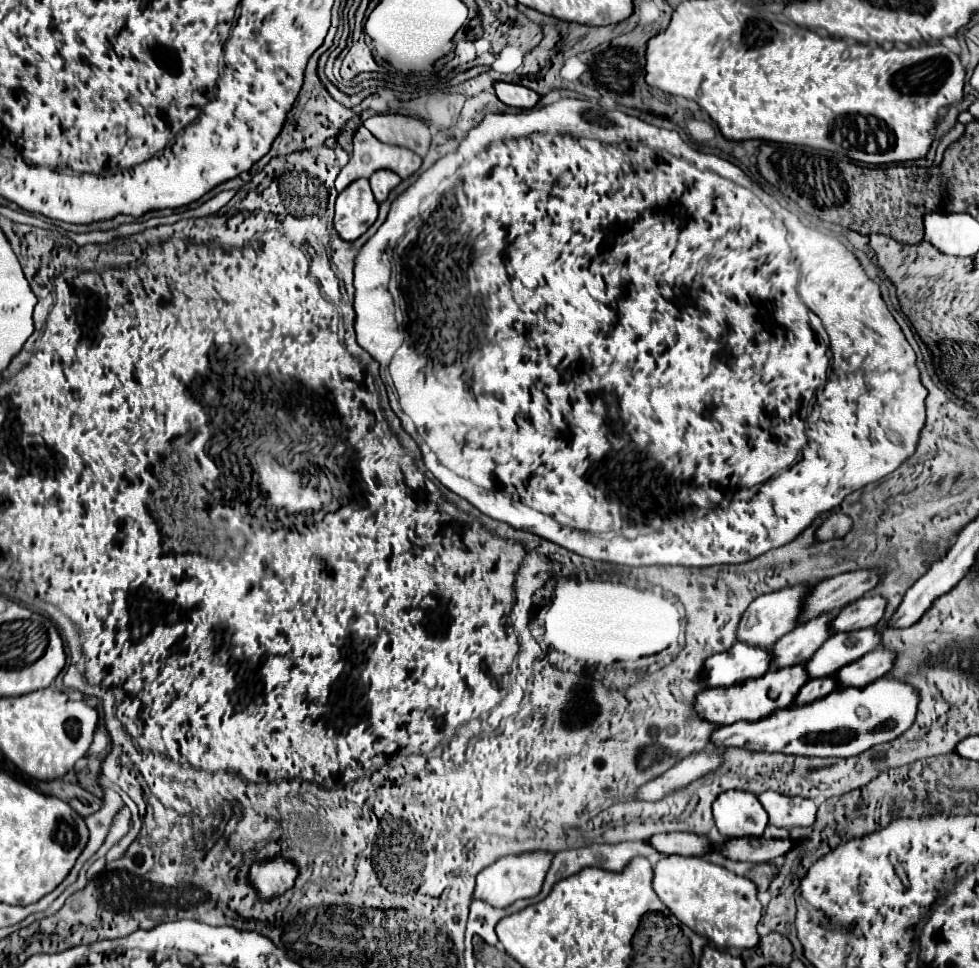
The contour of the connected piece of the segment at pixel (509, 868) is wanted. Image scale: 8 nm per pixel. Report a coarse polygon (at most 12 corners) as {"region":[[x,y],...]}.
{"region":[[555,853],[501,857],[473,897],[507,907],[535,897]]}

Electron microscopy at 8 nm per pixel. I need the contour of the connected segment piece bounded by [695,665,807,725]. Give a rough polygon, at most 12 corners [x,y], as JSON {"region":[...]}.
{"region":[[803,665],[729,689],[703,689],[695,713],[713,725],[759,721],[789,707]]}

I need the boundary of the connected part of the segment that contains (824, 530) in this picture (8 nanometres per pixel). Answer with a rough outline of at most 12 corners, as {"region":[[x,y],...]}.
{"region":[[833,513],[817,529],[815,539],[843,537],[851,529],[847,515]]}

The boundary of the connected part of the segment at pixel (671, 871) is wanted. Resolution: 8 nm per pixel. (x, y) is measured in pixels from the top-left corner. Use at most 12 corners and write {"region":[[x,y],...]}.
{"region":[[661,857],[655,893],[717,947],[757,945],[749,879],[703,857]]}

